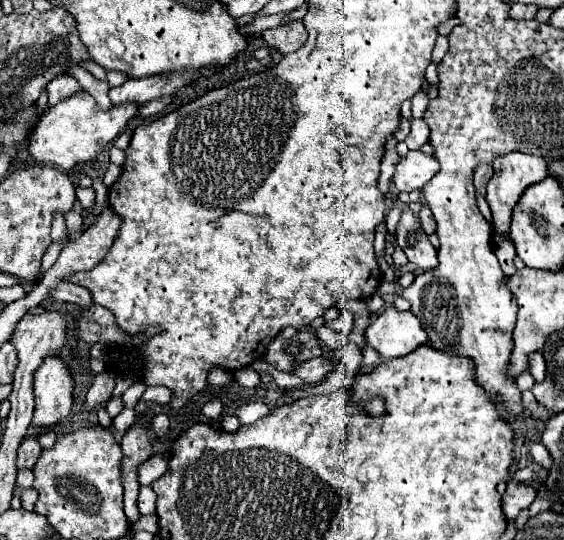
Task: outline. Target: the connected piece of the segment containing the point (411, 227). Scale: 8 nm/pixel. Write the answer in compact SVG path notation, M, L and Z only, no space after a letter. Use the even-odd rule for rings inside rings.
M402 211L402 217L398 221L398 245L406 253L408 261L414 263L416 267L428 271L436 269L438 265L438 255L434 245L428 241L428 235L422 231L420 221L412 211Z

